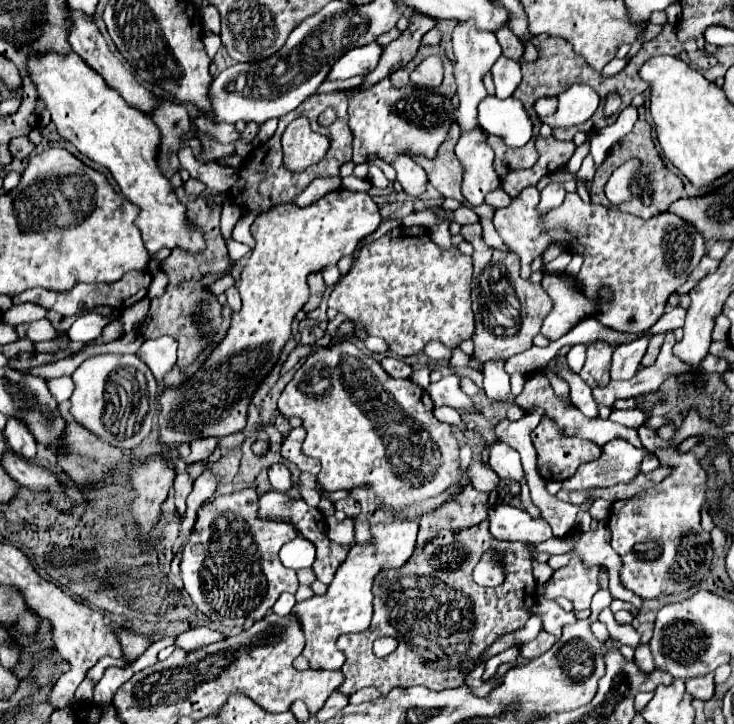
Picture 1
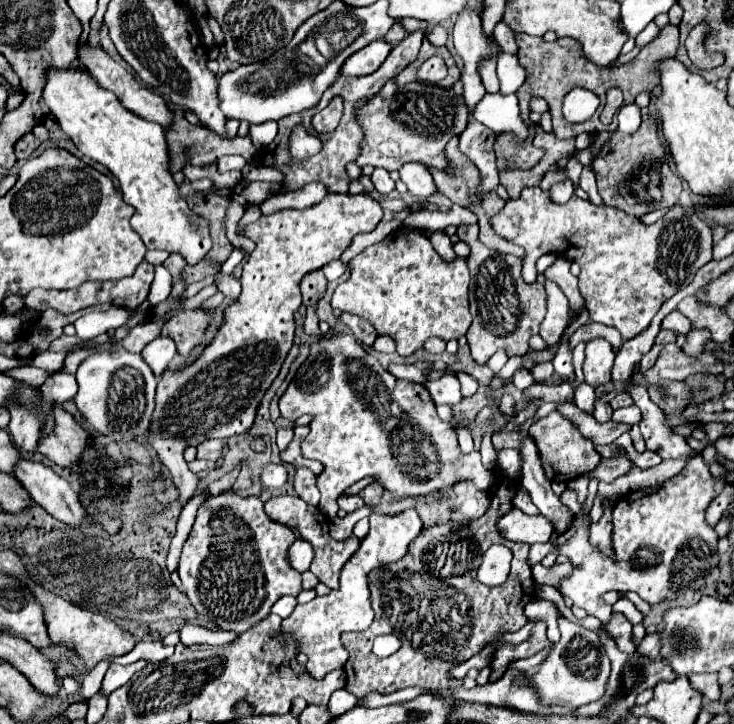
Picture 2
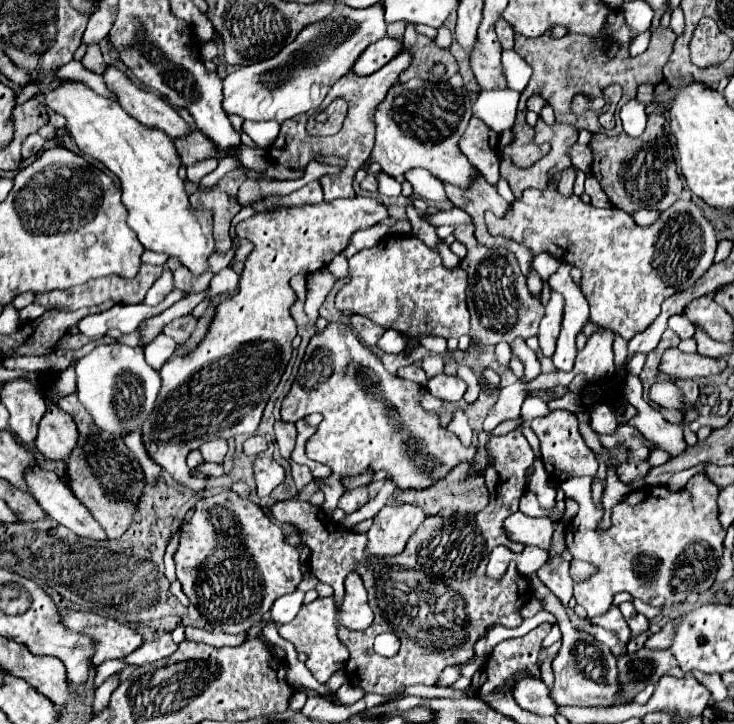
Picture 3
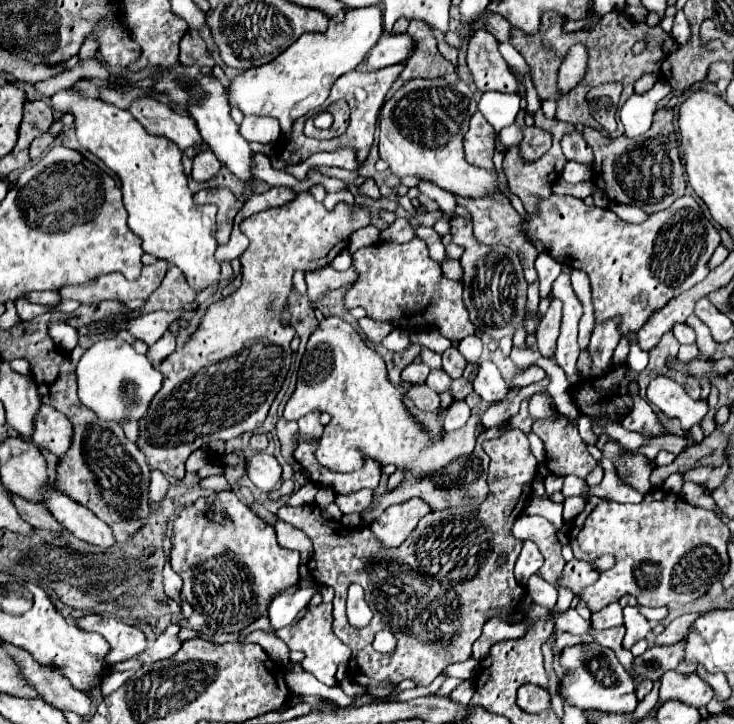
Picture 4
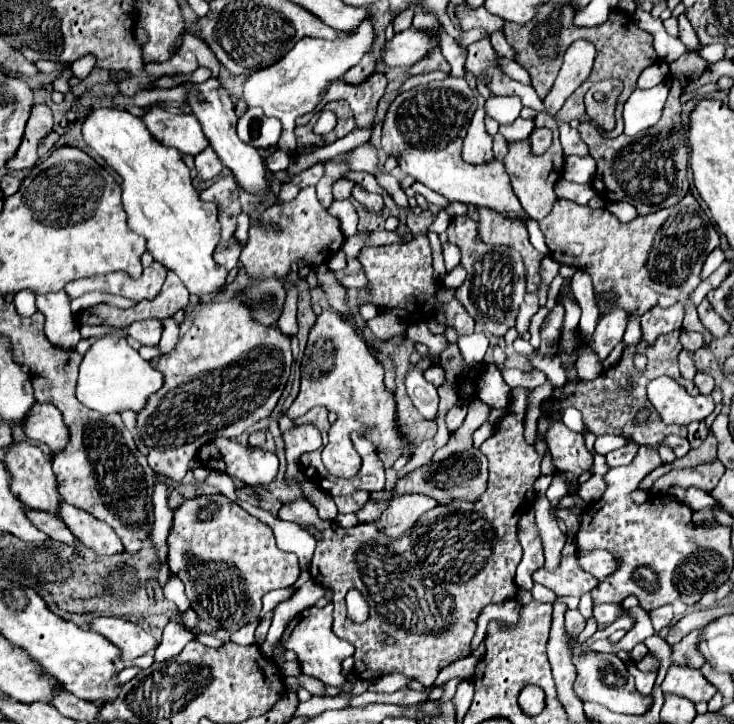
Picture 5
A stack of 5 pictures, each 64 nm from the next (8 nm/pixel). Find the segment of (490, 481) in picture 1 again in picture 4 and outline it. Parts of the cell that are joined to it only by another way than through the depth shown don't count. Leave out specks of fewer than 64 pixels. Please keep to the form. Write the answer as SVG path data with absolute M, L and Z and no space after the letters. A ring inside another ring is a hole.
M330 316L316 326L308 340L296 390L284 406L284 418L298 420L314 410L324 410L332 416L314 452L316 460L332 472L360 470L364 456L368 456L380 466L394 464L398 470L404 470L406 480L422 480L446 468L456 458L472 454L478 416L476 410L472 410L472 418L462 430L436 438L408 412L404 398L410 388L410 382L402 382L400 392L398 386L388 380L382 356L372 350L348 322Z

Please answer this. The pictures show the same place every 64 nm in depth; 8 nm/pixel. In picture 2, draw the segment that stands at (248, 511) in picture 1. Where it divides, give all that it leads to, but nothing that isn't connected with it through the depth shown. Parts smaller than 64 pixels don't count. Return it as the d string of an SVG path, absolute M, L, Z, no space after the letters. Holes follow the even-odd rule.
M234 492L212 496L198 510L178 560L184 592L196 612L218 628L238 634L246 632L270 614L280 596L298 596L302 590L300 572L292 570L286 562L286 550L294 540L296 536L288 526L264 514L264 504L258 496L240 496Z

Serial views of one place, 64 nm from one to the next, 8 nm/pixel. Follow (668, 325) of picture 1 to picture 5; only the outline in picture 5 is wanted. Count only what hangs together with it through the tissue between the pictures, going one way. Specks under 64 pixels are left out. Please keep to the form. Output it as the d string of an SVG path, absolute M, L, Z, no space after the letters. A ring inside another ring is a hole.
M682 330L682 332L680 332L680 344L682 344L686 350L692 350L692 352L694 352L694 350L702 348L702 334Z

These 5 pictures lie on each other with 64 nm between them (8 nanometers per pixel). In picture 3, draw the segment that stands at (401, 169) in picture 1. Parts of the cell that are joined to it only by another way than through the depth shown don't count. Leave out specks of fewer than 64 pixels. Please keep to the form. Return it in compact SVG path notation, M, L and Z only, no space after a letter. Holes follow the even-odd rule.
M410 168L404 178L412 184L412 190L416 196L432 200L432 202L448 202L444 194L444 186L438 178L434 178L428 170L424 168Z

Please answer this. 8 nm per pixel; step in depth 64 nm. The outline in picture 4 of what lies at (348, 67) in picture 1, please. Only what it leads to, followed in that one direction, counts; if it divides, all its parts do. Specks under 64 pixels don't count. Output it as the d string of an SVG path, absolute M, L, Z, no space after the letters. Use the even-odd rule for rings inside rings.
M384 34L378 44L364 58L366 70L380 70L384 66L392 66L398 62L406 62L412 52L412 40L406 34Z

